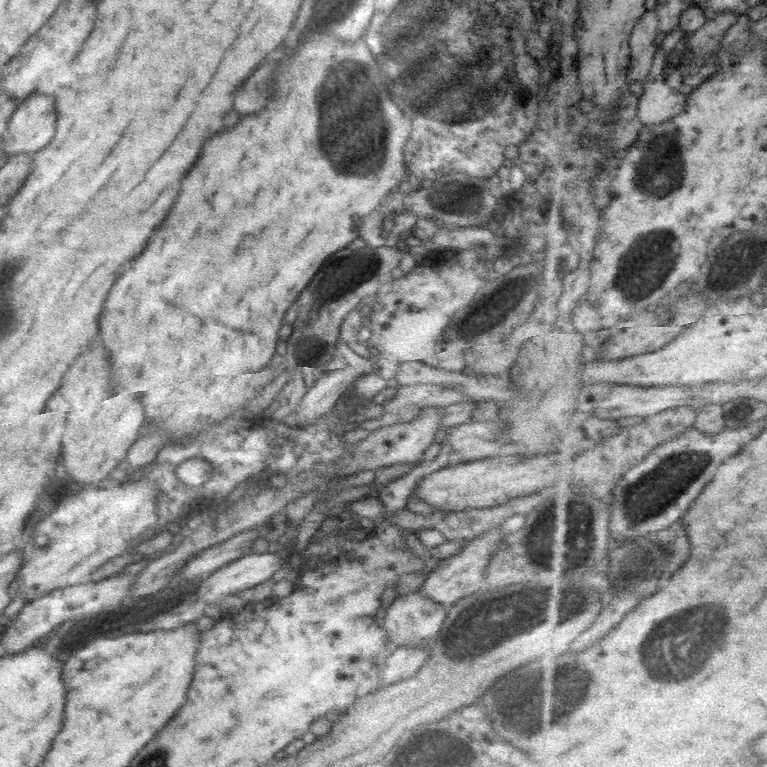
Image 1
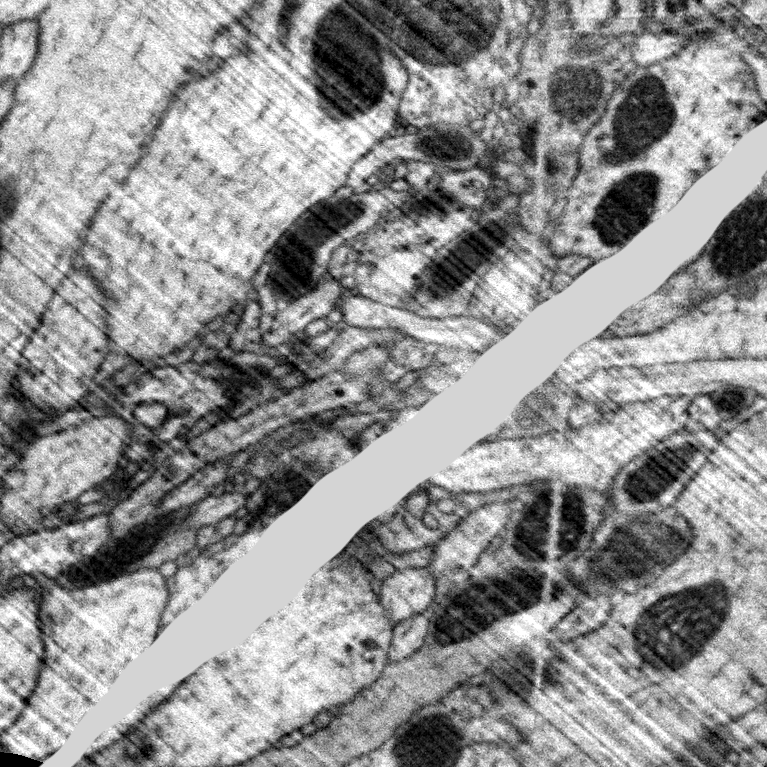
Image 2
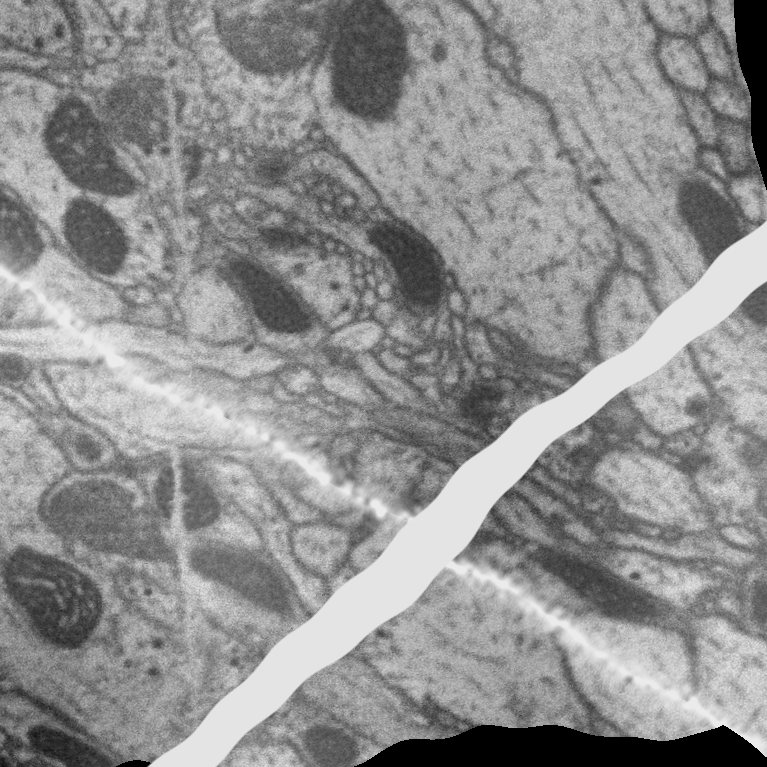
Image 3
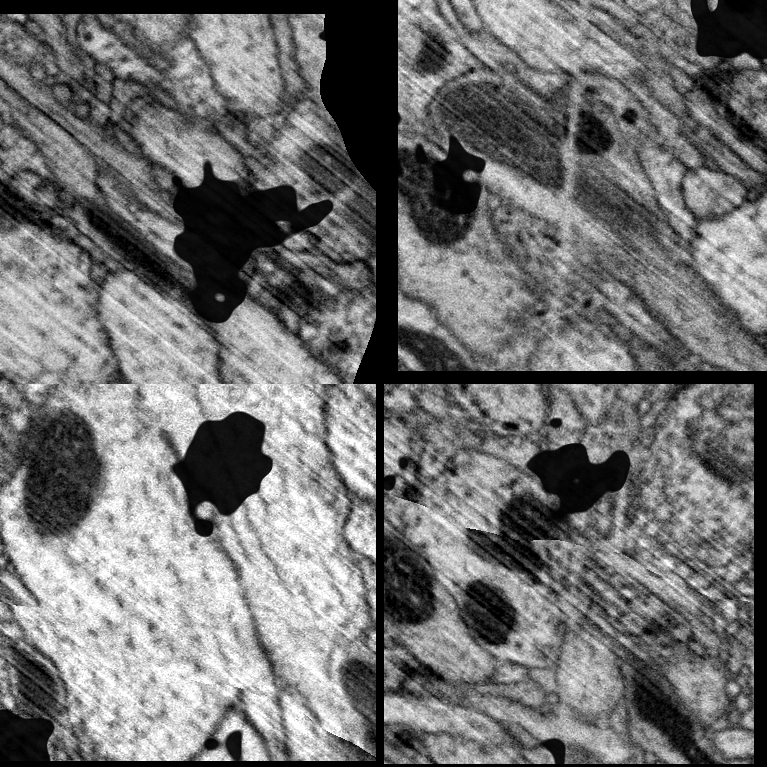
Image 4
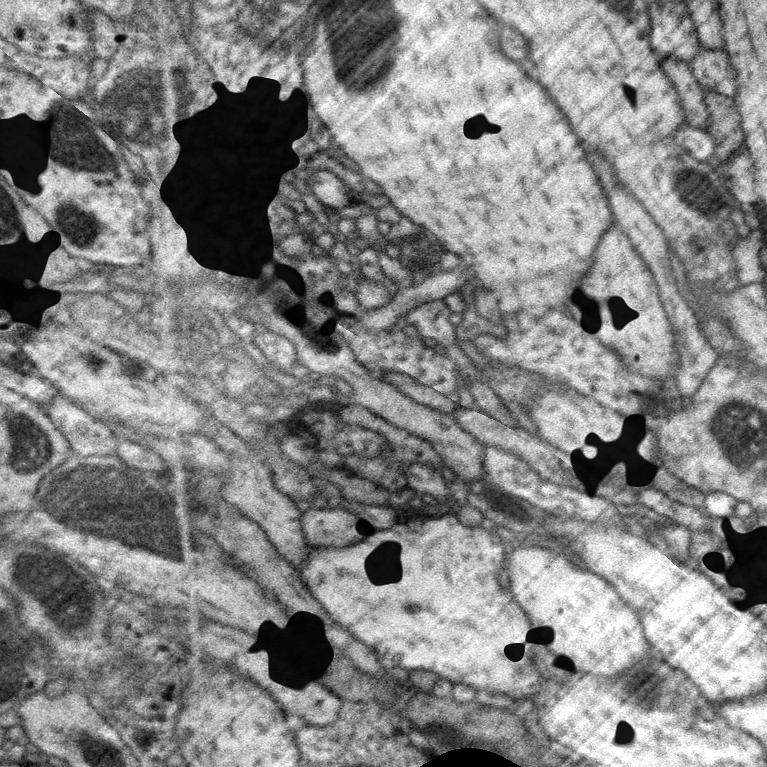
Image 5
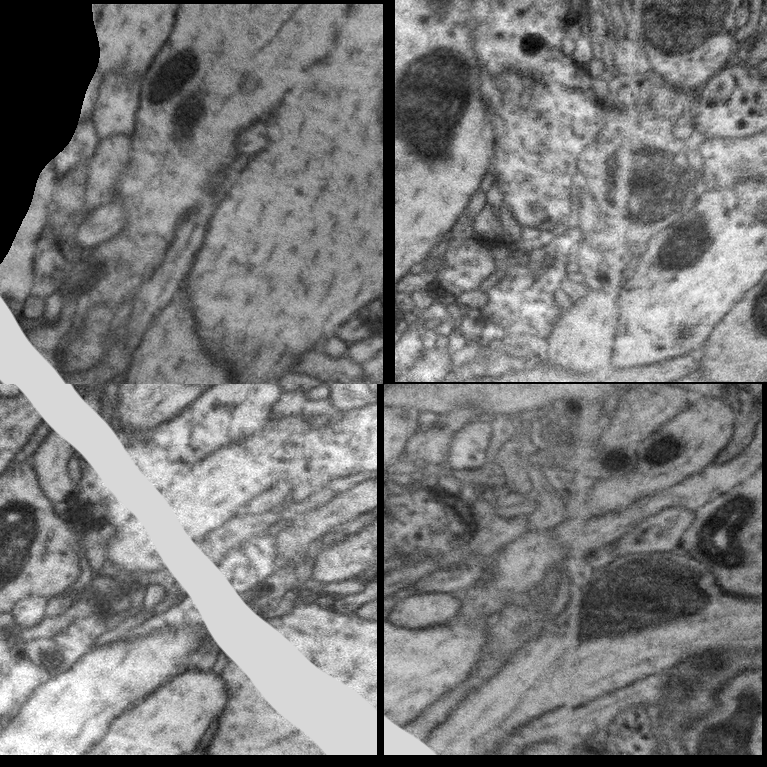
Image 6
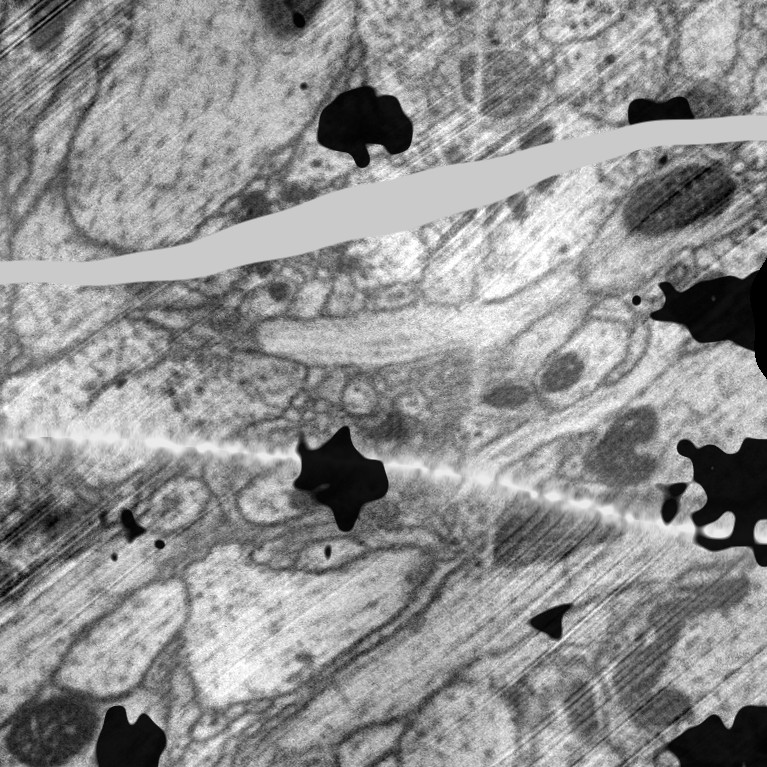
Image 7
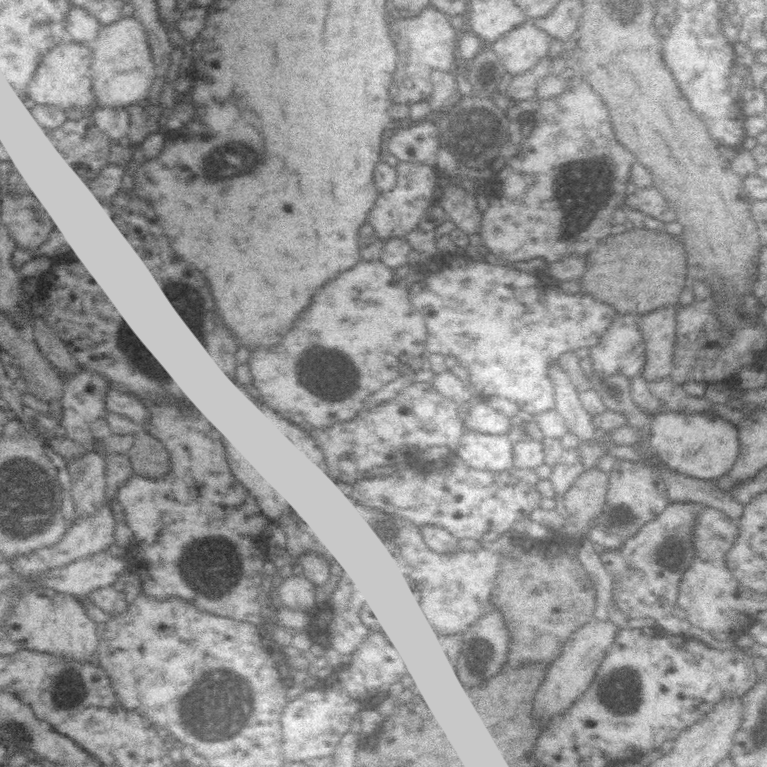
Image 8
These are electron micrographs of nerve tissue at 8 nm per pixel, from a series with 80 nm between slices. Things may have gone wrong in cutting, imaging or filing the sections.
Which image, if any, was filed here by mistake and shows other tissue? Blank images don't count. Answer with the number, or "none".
8

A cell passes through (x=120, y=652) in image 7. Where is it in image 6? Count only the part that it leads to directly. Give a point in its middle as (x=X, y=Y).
(x=144, y=749)

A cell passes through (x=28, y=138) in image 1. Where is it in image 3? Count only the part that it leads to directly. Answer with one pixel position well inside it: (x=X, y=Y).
(x=678, y=58)

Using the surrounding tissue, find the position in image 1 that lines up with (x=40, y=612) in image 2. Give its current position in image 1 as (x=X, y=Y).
(x=74, y=658)

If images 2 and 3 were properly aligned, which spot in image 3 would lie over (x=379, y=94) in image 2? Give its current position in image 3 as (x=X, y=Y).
(x=342, y=104)

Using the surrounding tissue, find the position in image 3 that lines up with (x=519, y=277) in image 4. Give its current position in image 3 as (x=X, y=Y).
(x=152, y=662)

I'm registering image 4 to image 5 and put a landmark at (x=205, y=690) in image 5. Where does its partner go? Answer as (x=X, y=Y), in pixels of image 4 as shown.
(x=562, y=322)

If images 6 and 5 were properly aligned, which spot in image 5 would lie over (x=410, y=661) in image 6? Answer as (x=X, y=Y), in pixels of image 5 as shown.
(x=353, y=576)

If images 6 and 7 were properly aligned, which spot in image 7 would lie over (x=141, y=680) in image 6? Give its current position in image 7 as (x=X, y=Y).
(x=97, y=597)

